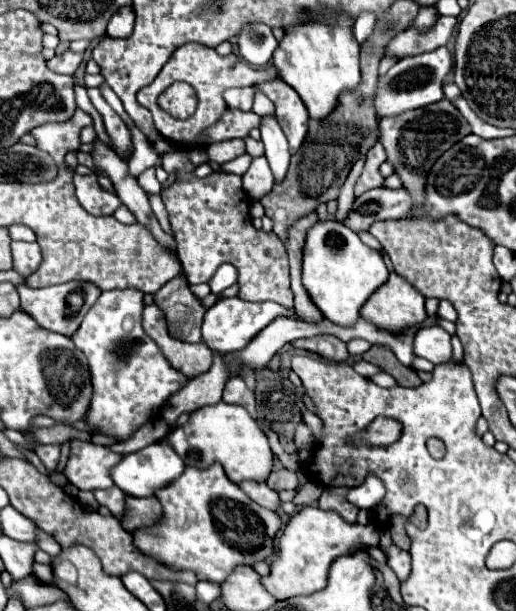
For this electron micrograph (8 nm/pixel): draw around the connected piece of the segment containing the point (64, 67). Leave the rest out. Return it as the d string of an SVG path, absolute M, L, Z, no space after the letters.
M65 51L63 55L55 55L53 59L47 61L49 69L53 69L55 73L65 73L65 75L73 75L75 69L79 67L83 55L81 53L73 53L73 51Z

